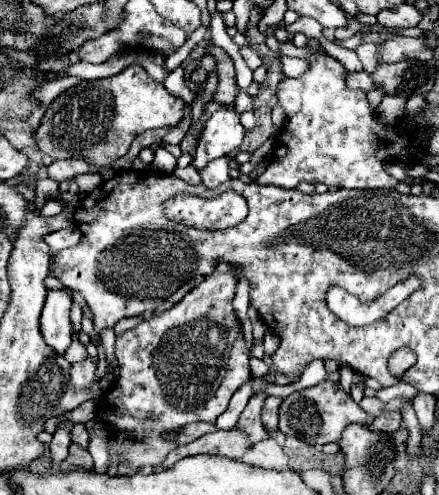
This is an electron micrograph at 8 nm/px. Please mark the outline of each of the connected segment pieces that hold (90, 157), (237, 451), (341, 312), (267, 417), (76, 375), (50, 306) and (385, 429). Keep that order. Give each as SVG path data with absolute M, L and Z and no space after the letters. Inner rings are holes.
M138 64L124 68L120 74L102 78L102 80L82 80L74 88L60 94L46 110L40 126L36 128L36 142L42 152L52 156L54 160L68 160L68 158L84 158L96 166L110 166L116 158L124 156L132 144L132 140L146 132L148 128L162 128L174 126L182 120L182 106L184 102L172 96L160 82L152 80L146 70Z
M240 428L216 430L212 434L204 434L204 436L196 438L190 444L176 446L164 460L162 468L174 466L178 460L182 460L186 456L194 456L194 454L220 454L220 456L226 456L232 460L240 460L248 450L250 450L248 434L242 432Z
M412 274L370 304L362 304L356 296L348 294L340 286L330 286L326 292L326 304L346 324L368 326L370 322L384 318L392 308L396 308L402 300L406 300L412 292L416 292L420 284L422 284L422 278Z
M268 396L262 408L262 422L268 430L278 430L278 410L280 410L282 398L278 396Z
M88 356L84 362L76 362L70 368L70 382L76 388L88 388L96 380L96 368L98 360Z
M48 290L46 304L40 316L40 330L44 340L60 354L70 346L70 306L72 298L66 290Z
M382 412L378 418L374 418L370 424L368 424L368 430L372 432L382 432L382 434L390 434L390 432L396 432L400 428L400 422L402 422L402 416L400 412Z

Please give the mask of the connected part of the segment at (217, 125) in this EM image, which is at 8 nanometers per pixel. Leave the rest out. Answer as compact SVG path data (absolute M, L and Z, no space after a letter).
M218 108L204 124L200 142L196 144L192 166L200 172L212 160L230 156L242 144L244 128L240 124L240 114L232 108Z

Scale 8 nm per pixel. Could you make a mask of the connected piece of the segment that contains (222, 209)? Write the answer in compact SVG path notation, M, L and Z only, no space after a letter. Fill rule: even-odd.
M224 192L214 200L180 194L168 200L164 208L172 220L206 230L224 230L236 226L248 214L246 200L236 192Z

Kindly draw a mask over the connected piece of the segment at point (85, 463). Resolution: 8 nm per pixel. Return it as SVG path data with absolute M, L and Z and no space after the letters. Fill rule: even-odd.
M72 444L68 458L64 460L64 464L60 468L74 468L74 466L80 466L80 468L86 468L86 470L92 468L90 452L86 448L82 448L80 444Z

